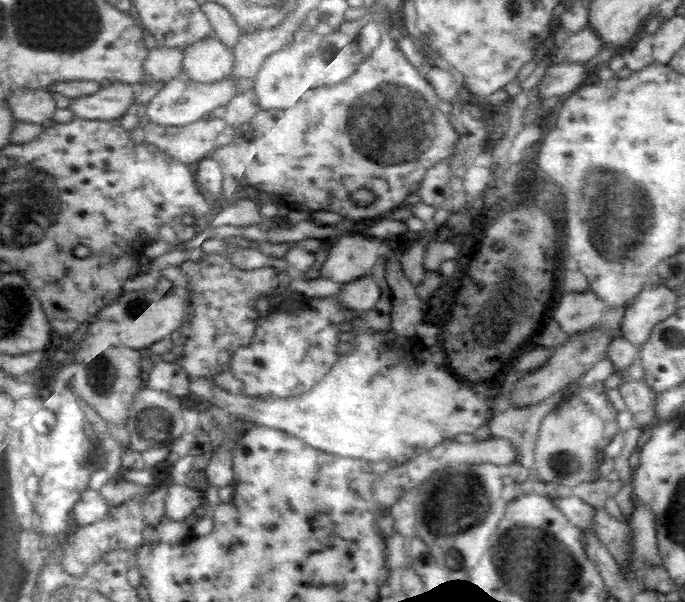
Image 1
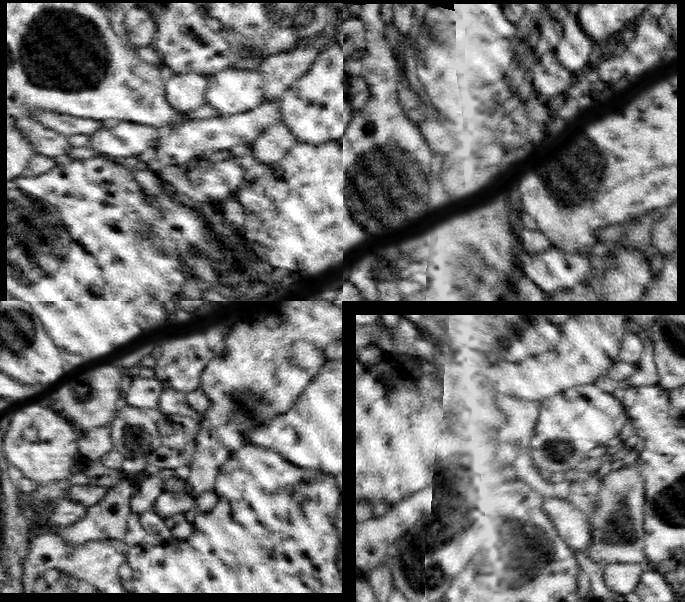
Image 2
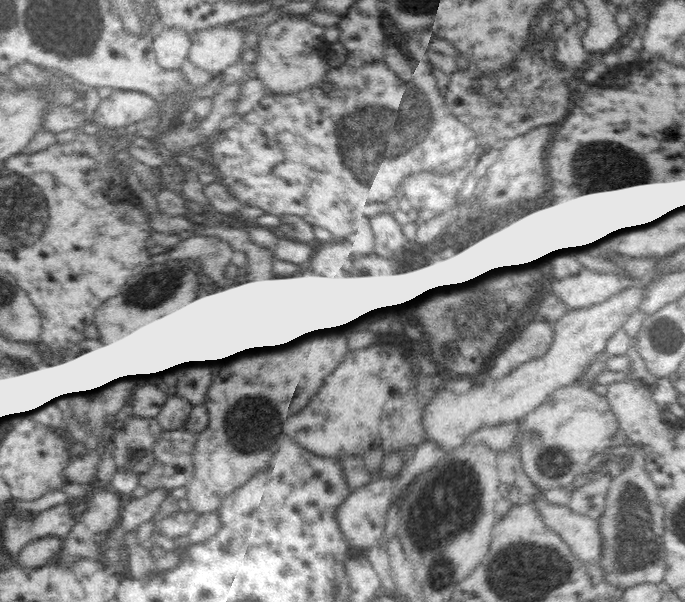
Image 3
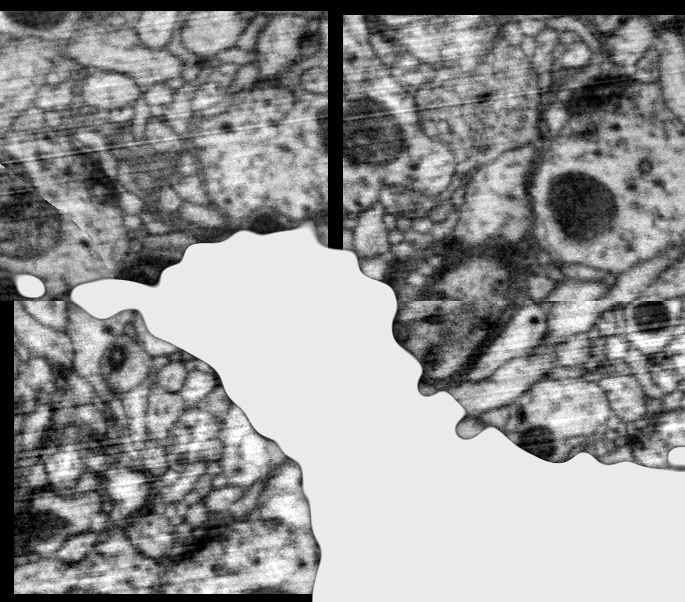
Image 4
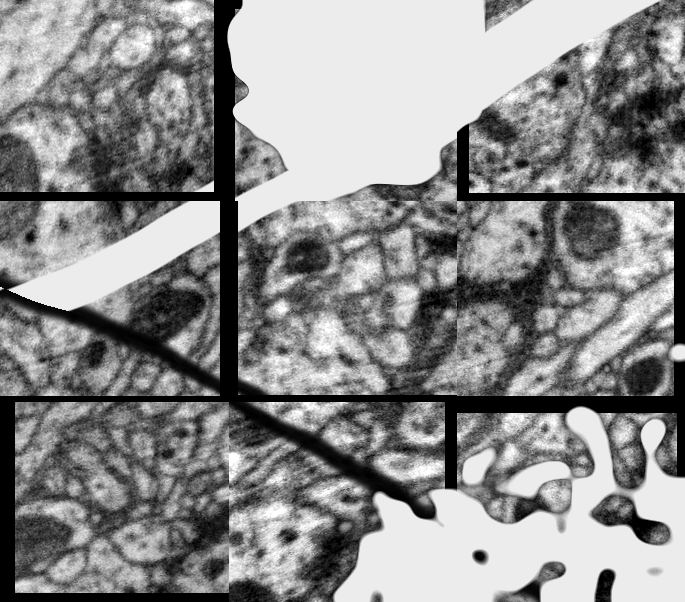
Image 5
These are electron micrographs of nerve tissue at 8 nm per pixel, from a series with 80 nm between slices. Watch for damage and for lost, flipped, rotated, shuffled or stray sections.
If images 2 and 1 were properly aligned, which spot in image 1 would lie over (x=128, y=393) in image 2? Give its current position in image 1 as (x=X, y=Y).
(x=147, y=372)

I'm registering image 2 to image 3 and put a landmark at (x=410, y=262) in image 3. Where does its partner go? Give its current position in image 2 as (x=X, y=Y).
(x=386, y=275)

